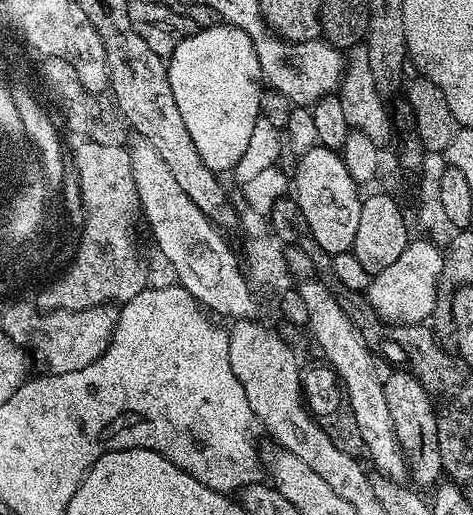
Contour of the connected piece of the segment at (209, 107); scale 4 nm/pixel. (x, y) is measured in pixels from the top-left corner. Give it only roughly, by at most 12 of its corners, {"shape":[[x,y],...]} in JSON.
{"shape":[[195,29],[166,71],[200,160],[233,171],[264,89],[248,32]]}

